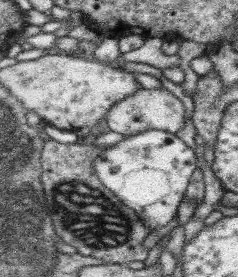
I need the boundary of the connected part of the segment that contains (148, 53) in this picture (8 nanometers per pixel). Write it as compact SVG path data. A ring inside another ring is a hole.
M146 38L142 47L123 54L125 62L143 63L160 70L169 67L179 67L181 58L177 55L166 55L162 52L161 46L164 43L160 38Z

